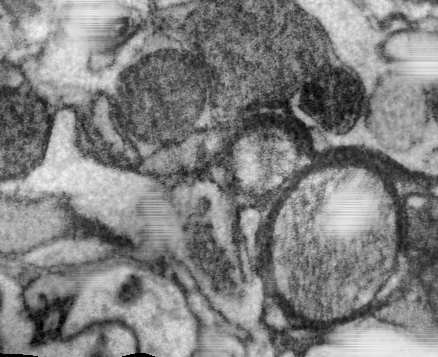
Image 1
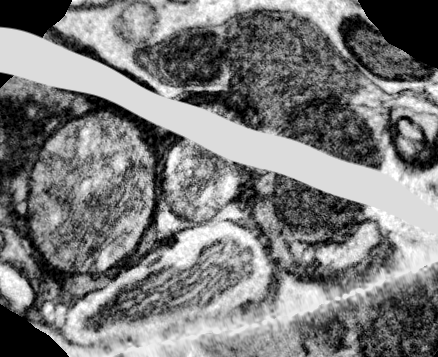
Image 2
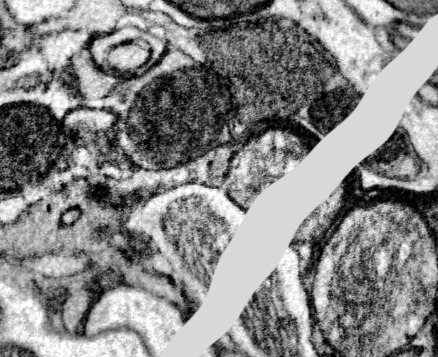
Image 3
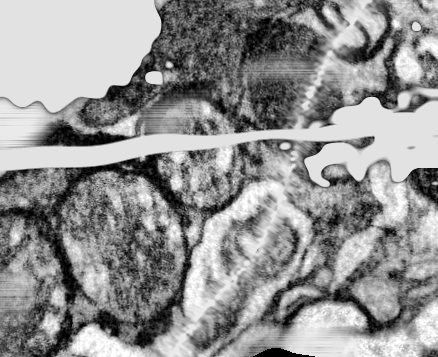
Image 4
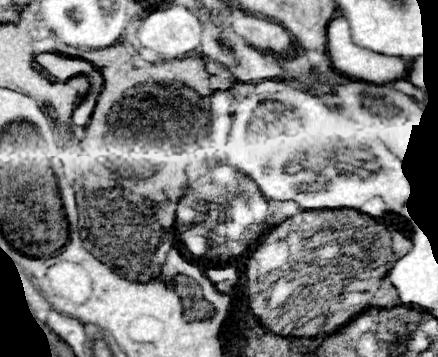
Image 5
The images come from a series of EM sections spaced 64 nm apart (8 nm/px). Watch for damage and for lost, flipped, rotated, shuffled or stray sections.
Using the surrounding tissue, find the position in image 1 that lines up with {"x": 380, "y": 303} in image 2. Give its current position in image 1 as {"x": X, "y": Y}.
{"x": 27, "y": 132}

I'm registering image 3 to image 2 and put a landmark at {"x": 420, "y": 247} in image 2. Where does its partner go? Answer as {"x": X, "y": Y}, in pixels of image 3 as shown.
{"x": 59, "y": 93}

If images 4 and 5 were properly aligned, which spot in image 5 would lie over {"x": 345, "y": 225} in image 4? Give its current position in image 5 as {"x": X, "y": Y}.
{"x": 241, "y": 56}

